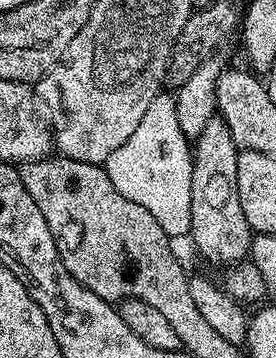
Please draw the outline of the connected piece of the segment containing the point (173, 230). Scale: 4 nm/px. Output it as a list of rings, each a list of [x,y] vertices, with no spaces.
[[[159,95],[147,106],[147,114],[143,114],[135,134],[105,160],[103,167],[115,190],[119,190],[123,198],[131,198],[131,202],[144,206],[170,238],[189,236],[193,153],[190,137],[179,130],[177,102],[172,95]]]

